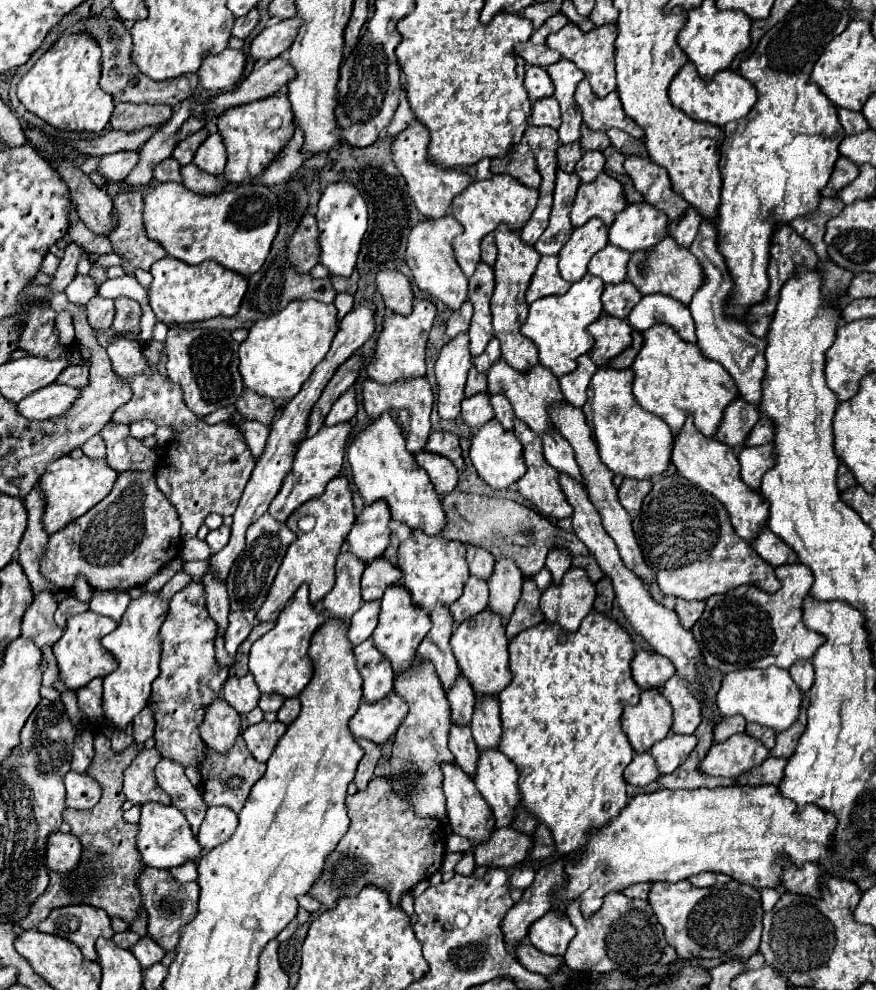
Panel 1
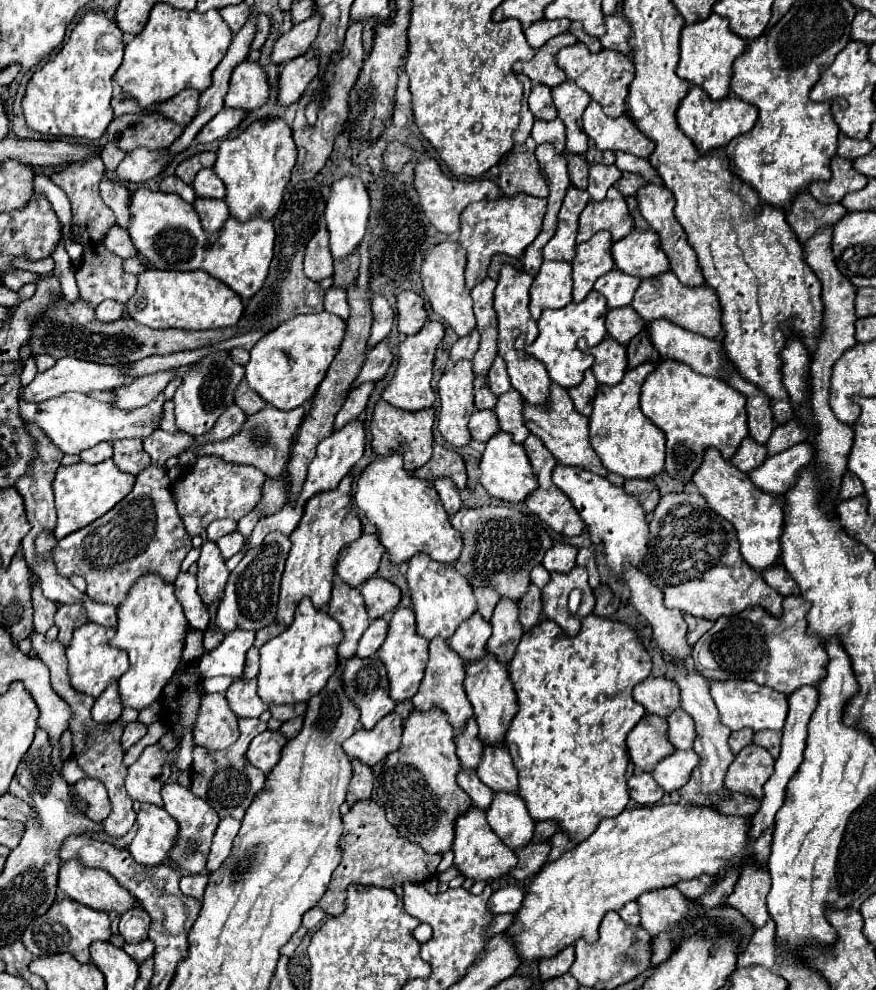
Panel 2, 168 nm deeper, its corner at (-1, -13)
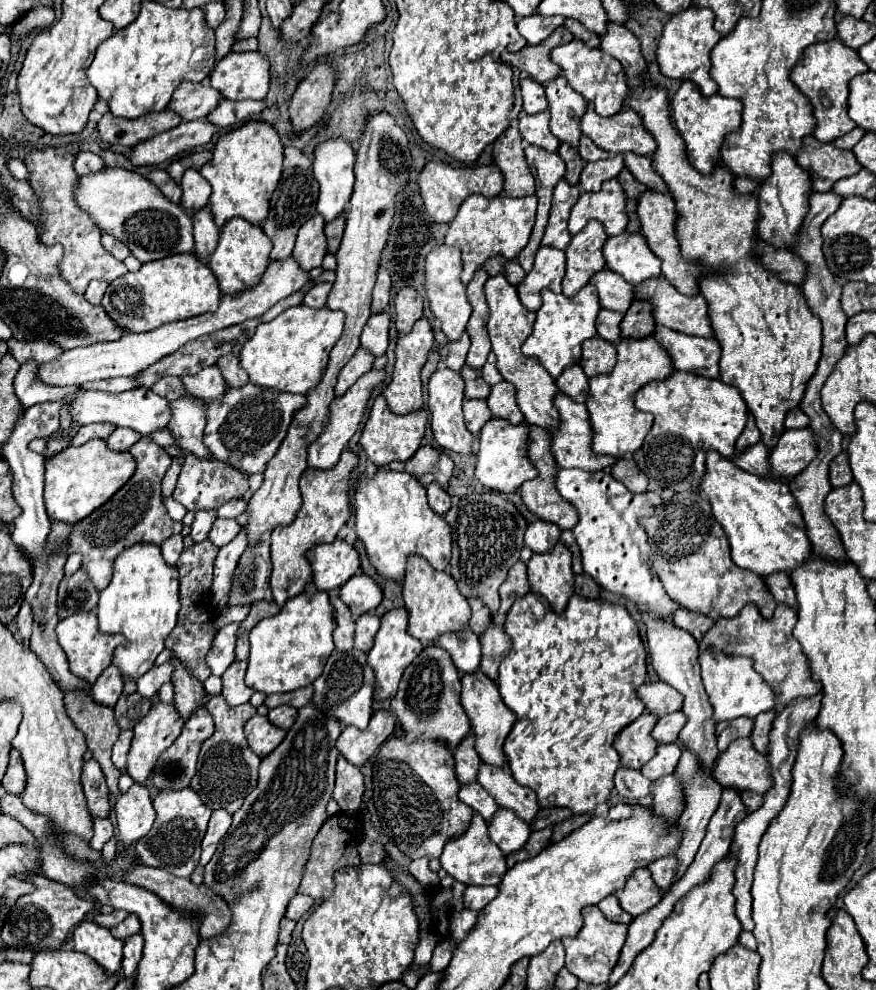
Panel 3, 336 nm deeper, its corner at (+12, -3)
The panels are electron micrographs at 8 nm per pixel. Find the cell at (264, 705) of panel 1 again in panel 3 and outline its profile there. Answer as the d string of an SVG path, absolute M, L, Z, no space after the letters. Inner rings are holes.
M303 687L303 689L297 689L297 691L291 691L291 693L275 693L275 695L267 695L265 699L265 707L273 709L273 707L279 707L279 705L291 705L291 707L303 707L311 701L313 697L313 687Z

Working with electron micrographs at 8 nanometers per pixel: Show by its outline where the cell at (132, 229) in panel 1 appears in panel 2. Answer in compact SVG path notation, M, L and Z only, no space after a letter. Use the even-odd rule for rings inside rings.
M102 177L100 181L100 195L104 203L114 211L116 221L120 227L128 227L128 203L130 203L130 191L116 181L110 181L108 177Z

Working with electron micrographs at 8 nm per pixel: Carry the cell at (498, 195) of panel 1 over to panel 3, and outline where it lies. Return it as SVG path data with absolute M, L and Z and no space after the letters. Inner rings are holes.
M503 193L495 197L485 197L485 195L467 197L461 203L453 223L449 223L449 231L445 235L447 245L455 245L461 249L461 261L463 261L461 281L467 285L473 273L491 255L499 253L507 259L515 259L529 241L529 233L535 223L535 211L537 211L537 195L527 195L517 199L511 199Z

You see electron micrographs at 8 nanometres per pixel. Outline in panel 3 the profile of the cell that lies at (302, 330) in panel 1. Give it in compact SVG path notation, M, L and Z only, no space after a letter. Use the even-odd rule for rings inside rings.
M303 303L289 307L273 321L261 323L255 335L245 341L239 353L239 367L247 371L253 385L305 395L319 383L321 371L329 359L329 351L341 337L343 321L343 313L327 307L313 309Z

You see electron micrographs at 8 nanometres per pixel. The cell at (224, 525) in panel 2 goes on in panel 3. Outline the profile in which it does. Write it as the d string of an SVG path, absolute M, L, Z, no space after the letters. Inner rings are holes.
M233 499L229 503L223 503L217 509L217 519L235 519L239 513L243 513L245 507L247 507L247 503L243 499Z

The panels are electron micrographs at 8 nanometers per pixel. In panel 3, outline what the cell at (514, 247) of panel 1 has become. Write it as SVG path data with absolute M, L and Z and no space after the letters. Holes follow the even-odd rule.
M503 273L487 279L485 295L487 295L489 311L491 311L487 331L489 331L489 337L491 337L493 353L497 355L497 369L503 375L505 381L511 381L515 385L517 403L519 403L519 407L525 415L525 421L533 423L533 425L539 425L539 427L545 427L545 429L547 427L557 427L559 425L559 413L553 407L553 397L559 393L559 389L555 387L555 381L543 369L543 365L539 365L537 359L525 357L521 353L523 341L531 335L531 327L535 323L535 313L521 305L515 285L511 285L505 279Z

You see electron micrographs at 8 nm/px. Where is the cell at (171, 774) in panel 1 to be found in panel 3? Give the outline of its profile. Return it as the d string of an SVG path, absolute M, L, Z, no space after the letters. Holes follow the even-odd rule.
M189 787L179 791L159 791L155 801L157 819L151 827L151 831L139 839L137 843L137 855L139 859L149 867L161 867L177 877L189 877L191 871L199 863L201 855L201 841L207 831L207 823L211 817L211 809L201 803L201 799L191 791Z

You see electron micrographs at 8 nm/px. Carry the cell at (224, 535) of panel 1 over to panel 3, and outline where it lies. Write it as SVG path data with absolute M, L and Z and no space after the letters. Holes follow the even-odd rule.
M217 519L209 531L209 541L217 547L223 547L239 533L239 529L241 525L235 519Z

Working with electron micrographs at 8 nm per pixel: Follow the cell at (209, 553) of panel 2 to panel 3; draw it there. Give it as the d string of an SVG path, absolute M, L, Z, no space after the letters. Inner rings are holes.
M199 511L199 513L195 513L195 521L193 521L191 533L189 533L193 543L201 543L201 541L207 539L207 533L209 533L213 521L215 521L215 511Z

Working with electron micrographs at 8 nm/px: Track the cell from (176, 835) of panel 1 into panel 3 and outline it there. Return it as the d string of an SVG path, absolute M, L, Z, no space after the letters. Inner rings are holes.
M133 783L127 793L121 793L115 801L119 841L123 845L133 845L149 833L155 823L155 807L145 785Z

